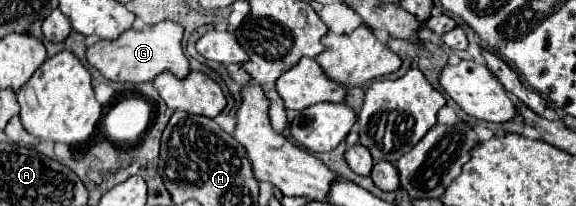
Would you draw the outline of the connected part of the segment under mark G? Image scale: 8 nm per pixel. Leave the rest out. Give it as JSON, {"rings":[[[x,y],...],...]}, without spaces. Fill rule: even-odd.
{"rings":[[[160,21],[144,31],[128,29],[114,41],[98,41],[96,45],[88,47],[86,57],[88,63],[96,67],[110,81],[142,83],[142,81],[152,81],[156,75],[164,71],[170,71],[178,79],[184,79],[190,73],[190,65],[182,51],[182,37],[184,37],[182,25],[174,21]]]}

